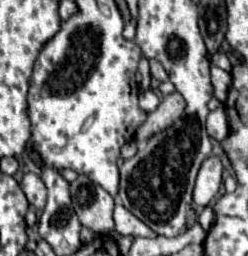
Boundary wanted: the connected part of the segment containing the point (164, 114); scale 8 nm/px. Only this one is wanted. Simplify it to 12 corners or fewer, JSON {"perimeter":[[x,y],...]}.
{"perimeter":[[182,94],[164,96],[160,106],[136,130],[148,140],[182,116]]}

